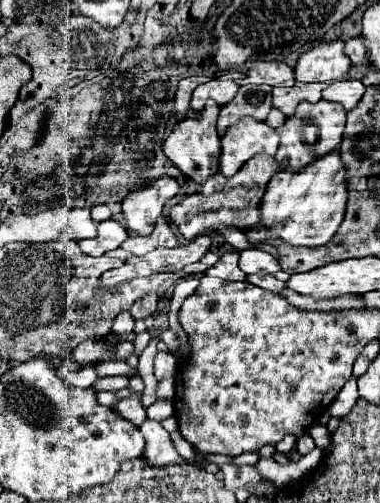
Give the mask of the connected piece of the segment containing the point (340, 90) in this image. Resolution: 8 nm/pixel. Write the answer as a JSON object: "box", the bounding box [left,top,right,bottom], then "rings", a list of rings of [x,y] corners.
{"box":[324,79,364,111],"rings":[[[340,79],[338,83],[330,83],[324,89],[324,99],[342,103],[346,111],[354,109],[362,99],[362,95],[364,95],[364,85],[358,79]]]}

